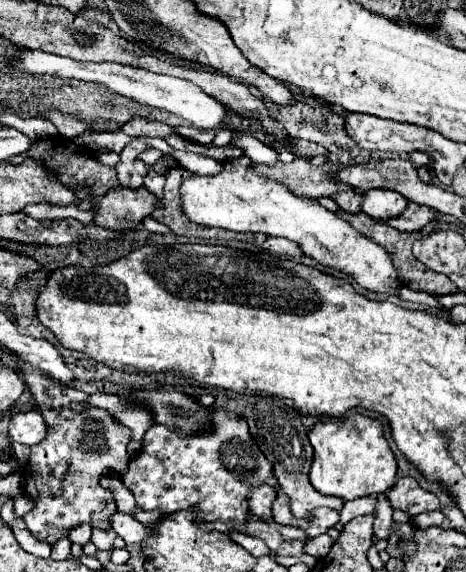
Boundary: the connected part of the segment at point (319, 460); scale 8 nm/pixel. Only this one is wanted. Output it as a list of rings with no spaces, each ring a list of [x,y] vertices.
[[[360,413],[332,419],[314,425],[308,433],[308,439],[314,447],[310,483],[316,491],[346,501],[386,493],[396,483],[396,457],[384,437],[384,427],[378,419]]]

